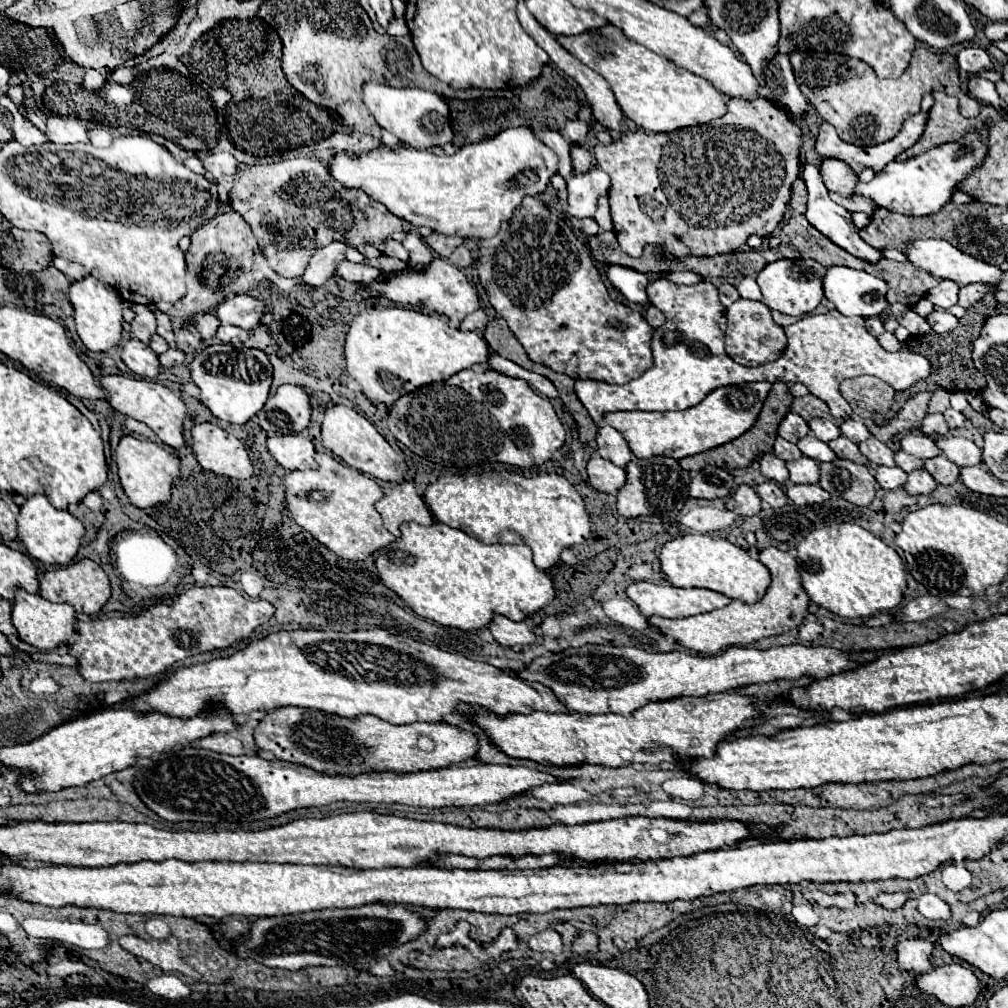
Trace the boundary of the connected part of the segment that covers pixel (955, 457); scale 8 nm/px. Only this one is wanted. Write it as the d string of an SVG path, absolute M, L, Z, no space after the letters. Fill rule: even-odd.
M948 435L948 437L938 437L934 443L958 467L978 465L982 461L982 451L974 445L974 441L970 441L966 437Z

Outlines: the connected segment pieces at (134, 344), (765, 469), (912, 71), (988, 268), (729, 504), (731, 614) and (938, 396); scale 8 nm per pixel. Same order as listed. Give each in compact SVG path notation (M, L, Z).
M138 339L126 341L122 361L126 363L126 367L130 371L134 371L136 375L140 375L144 379L154 379L160 373L158 355L146 343L142 343Z
M764 453L760 457L760 469L762 469L762 475L766 479L772 479L776 483L786 483L788 481L788 471L786 471L786 465L782 459L778 459L776 455L772 453Z
M916 47L906 71L896 79L888 79L888 85L884 85L884 79L878 77L868 63L840 53L794 51L790 55L790 63L794 67L794 77L800 91L816 107L818 115L834 125L844 141L858 147L878 145L898 135L902 123L920 111L924 93L942 91L956 97L962 91L956 57L948 51L934 53L926 47Z
M926 239L926 241L914 241L914 243L908 243L908 253L906 253L908 261L914 263L918 269L938 277L938 279L950 279L958 285L970 285L970 283L990 283L990 285L996 285L1004 271L998 267L998 265L990 265L986 261L980 261L980 259L974 259L962 251L958 251L954 245L950 245L948 241L944 239Z
M740 485L726 501L726 509L734 511L736 515L756 515L760 511L760 497L756 495L756 491L748 485Z
M776 547L760 549L758 557L768 571L772 571L772 585L768 587L766 595L758 603L742 603L732 601L722 609L714 609L710 613L700 613L696 617L686 619L664 619L664 617L648 617L652 629L660 631L662 635L670 635L682 647L702 653L702 655L716 655L734 645L750 645L770 635L782 635L790 629L796 629L808 615L810 597L802 587L802 579L798 575L798 561L788 551L778 551Z
M936 389L932 393L932 399L930 399L930 405L928 405L928 413L944 413L948 407L950 407L950 401L948 401L950 393L946 389Z

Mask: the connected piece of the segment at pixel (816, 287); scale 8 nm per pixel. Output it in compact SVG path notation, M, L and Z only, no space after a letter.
M780 259L774 263L768 263L756 277L760 291L762 291L762 303L770 309L776 309L786 315L804 315L812 313L818 303L824 297L822 291L822 279L826 275L826 269L812 261L812 259Z

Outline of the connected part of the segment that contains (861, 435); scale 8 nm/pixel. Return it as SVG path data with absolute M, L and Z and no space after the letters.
M846 419L840 425L840 431L842 431L844 437L848 437L854 443L862 443L862 441L866 441L870 437L870 431L866 429L866 425L860 423L860 421L854 421L854 419Z

